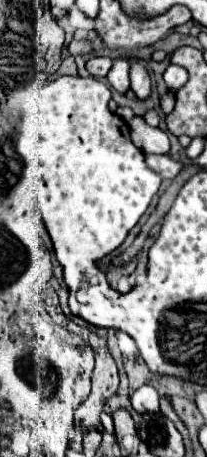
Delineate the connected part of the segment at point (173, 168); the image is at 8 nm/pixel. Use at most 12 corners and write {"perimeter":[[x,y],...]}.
{"perimeter":[[146,155],[148,165],[160,175],[174,179],[182,165],[170,155]]}

